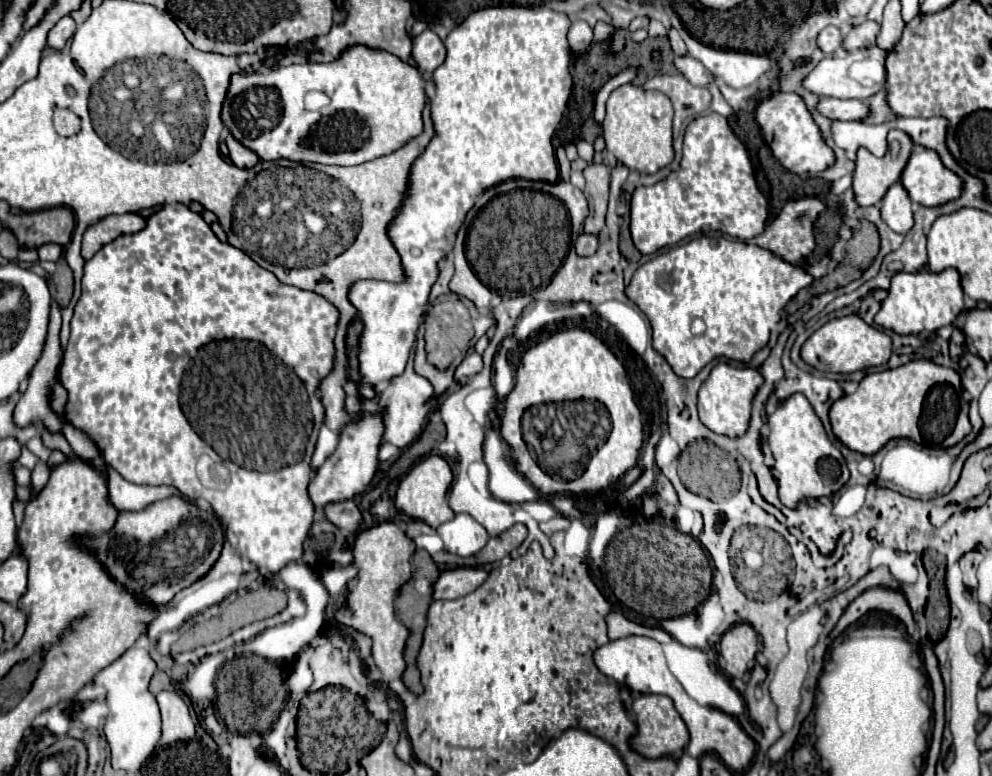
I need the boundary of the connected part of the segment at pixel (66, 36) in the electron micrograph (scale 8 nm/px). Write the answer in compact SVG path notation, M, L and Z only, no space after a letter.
M64 16L64 18L58 20L58 24L50 30L50 34L48 34L48 46L54 48L54 50L62 50L62 48L68 44L68 40L74 36L74 32L76 32L74 20L72 20L70 16Z

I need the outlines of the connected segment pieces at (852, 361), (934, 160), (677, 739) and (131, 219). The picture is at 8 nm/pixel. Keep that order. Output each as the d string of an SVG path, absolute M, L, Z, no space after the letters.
M850 314L844 318L834 318L818 328L804 344L802 344L802 360L814 366L820 372L856 372L870 366L884 366L892 352L892 340L882 330L868 326L858 314Z
M914 146L900 184L908 198L922 206L940 206L962 194L962 180L950 172L934 150Z
M660 694L636 696L632 702L632 712L636 714L636 734L630 738L630 748L634 748L634 752L638 752L640 756L654 760L668 754L678 754L686 748L690 738L688 728L668 696L660 696Z
M122 214L122 216L106 216L86 228L82 238L82 258L90 260L104 244L112 242L122 234L134 234L142 230L146 224L144 218L138 214Z

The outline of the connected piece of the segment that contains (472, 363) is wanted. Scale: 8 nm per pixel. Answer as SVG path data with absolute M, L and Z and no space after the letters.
M470 352L470 354L462 360L462 364L456 368L454 378L458 380L458 378L464 378L464 376L474 376L474 374L478 374L480 370L482 370L482 356L476 354L476 352Z

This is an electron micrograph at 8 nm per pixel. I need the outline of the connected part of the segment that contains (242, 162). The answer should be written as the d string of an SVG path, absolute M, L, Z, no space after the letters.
M228 134L226 144L228 144L228 150L230 150L230 160L238 168L252 168L260 160L256 152L250 152L250 148L246 148L242 142L238 142L232 134Z

